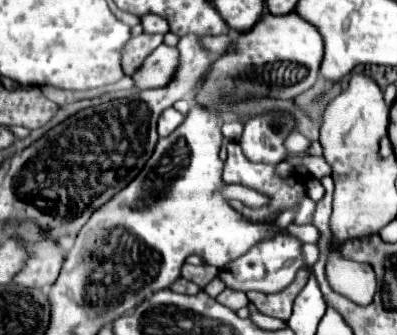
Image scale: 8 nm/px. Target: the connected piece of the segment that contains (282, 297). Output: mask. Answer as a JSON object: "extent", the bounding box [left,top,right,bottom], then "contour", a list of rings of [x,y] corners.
{"extent":[249,270,307,318],"contour":[[[300,270],[297,272],[297,280],[293,280],[293,284],[289,284],[289,288],[277,292],[277,294],[259,294],[259,292],[251,292],[249,300],[255,304],[255,308],[265,314],[265,316],[273,316],[273,318],[289,318],[292,314],[292,308],[297,294],[301,292],[303,286],[307,284],[307,272]]]}

